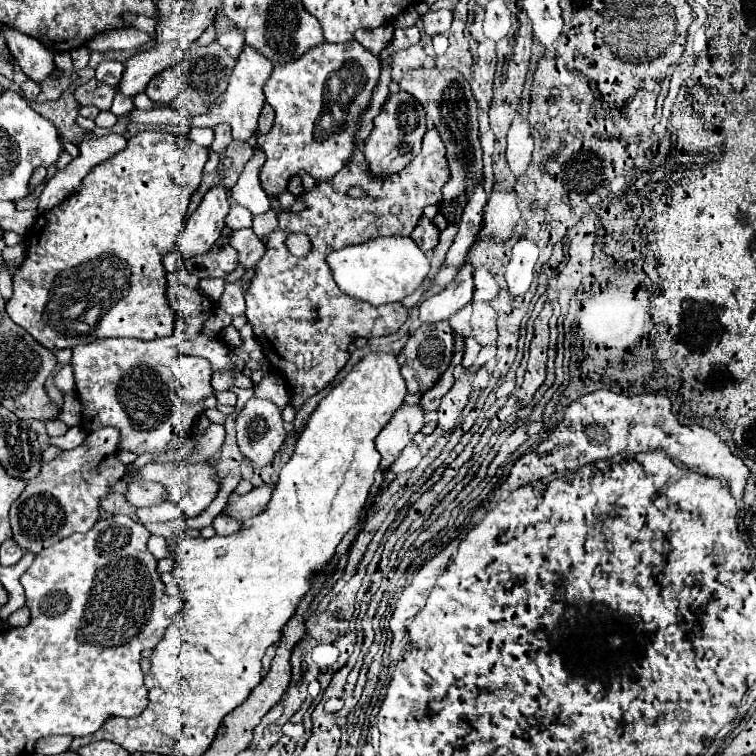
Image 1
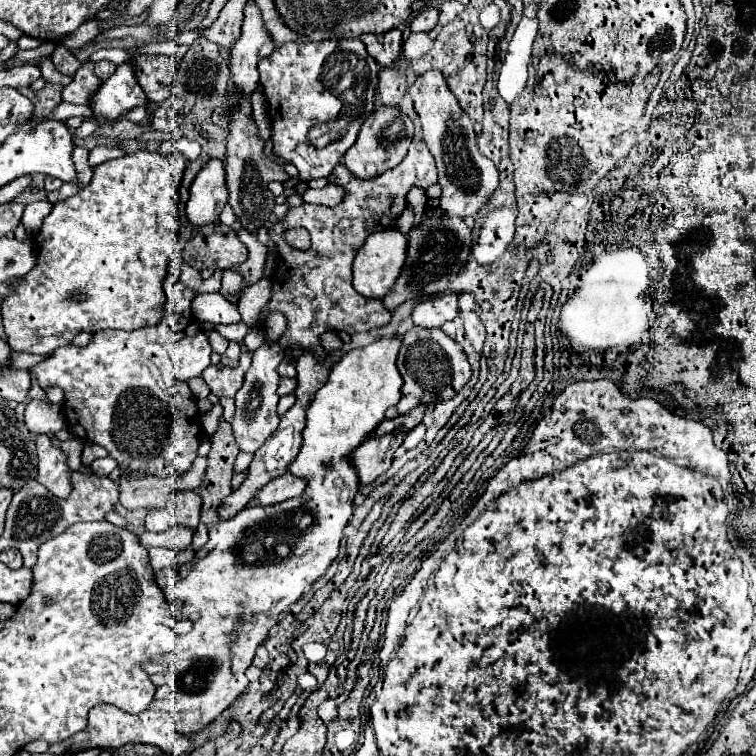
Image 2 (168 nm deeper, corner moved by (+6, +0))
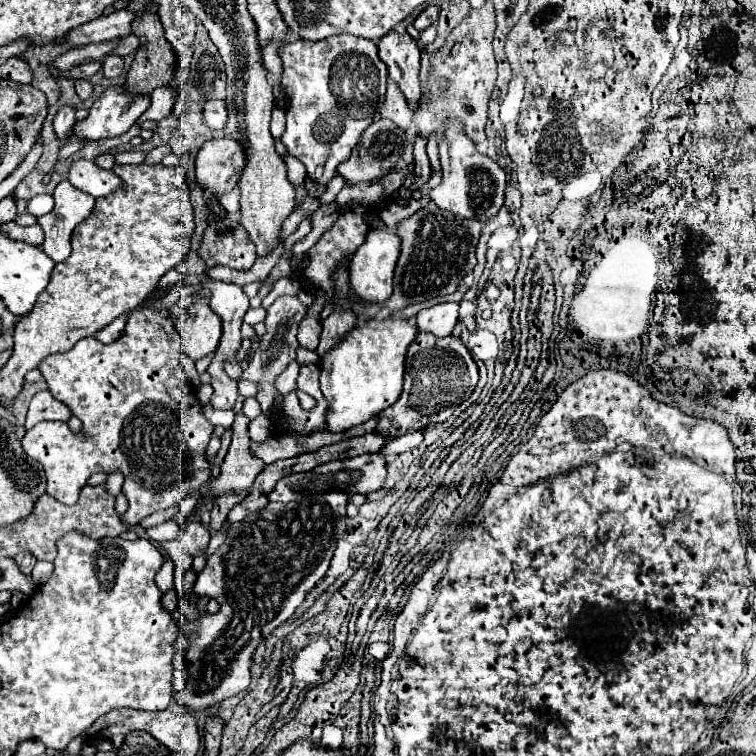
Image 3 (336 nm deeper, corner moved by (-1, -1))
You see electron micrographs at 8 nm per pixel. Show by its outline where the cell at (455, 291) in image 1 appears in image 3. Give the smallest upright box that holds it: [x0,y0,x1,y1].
[416,304,458,338]

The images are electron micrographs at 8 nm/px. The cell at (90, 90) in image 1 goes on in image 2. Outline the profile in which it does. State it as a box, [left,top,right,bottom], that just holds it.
[63,63,101,105]

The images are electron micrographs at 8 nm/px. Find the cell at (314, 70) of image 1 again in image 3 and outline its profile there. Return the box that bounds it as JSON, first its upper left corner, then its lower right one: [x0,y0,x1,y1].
[278,34,388,184]

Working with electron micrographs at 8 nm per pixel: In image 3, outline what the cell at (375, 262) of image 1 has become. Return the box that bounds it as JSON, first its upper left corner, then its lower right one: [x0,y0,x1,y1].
[350,228,400,302]

